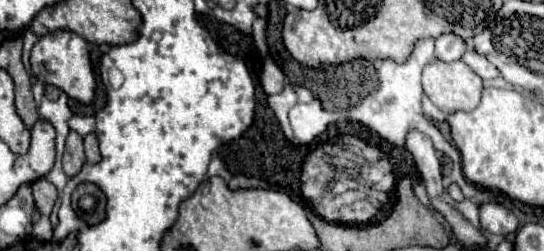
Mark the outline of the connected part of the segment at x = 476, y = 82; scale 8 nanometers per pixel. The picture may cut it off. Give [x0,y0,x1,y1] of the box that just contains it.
[423,59,481,113]

